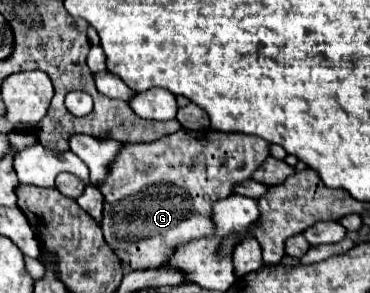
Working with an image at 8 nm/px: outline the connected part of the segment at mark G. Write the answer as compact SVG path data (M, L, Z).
M179 129L151 143L123 143L117 159L109 165L109 173L97 189L103 193L103 221L101 229L107 245L131 269L155 269L163 265L173 249L195 237L213 235L211 205L233 193L231 185L251 179L253 171L269 157L269 143L257 135L221 133L221 131L189 131Z

